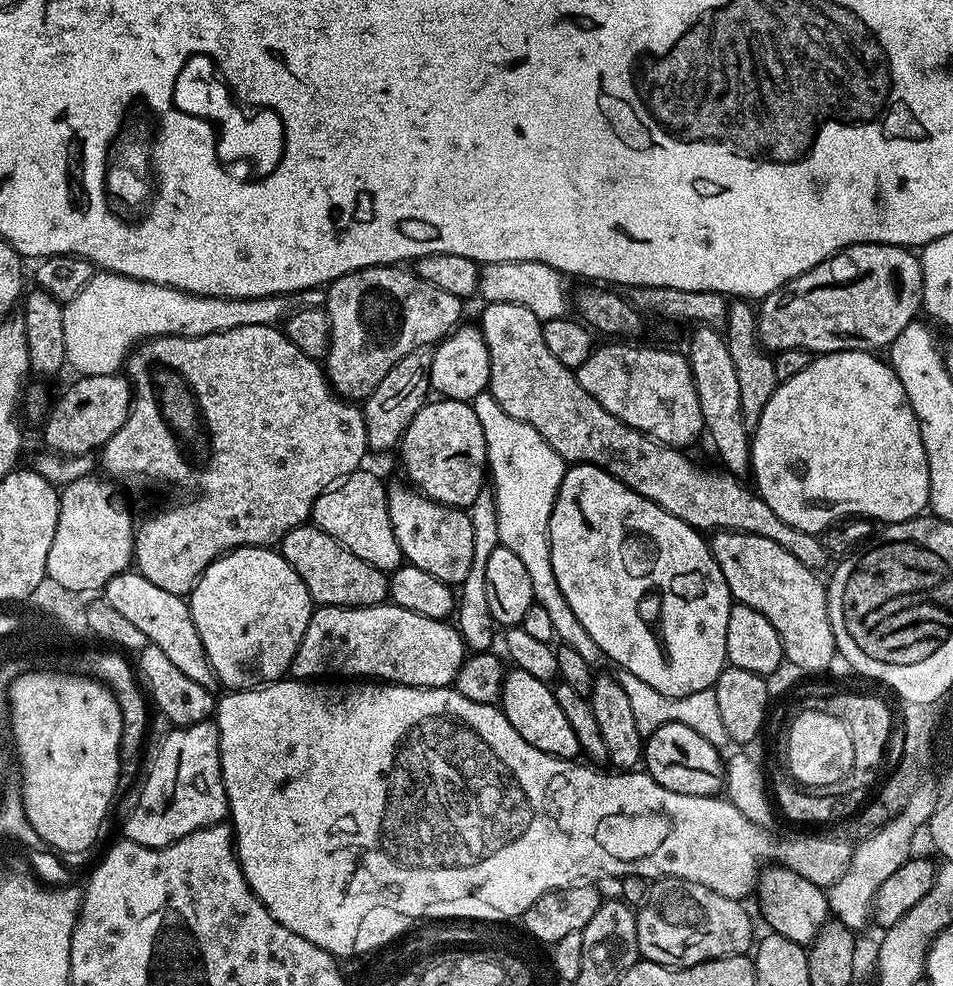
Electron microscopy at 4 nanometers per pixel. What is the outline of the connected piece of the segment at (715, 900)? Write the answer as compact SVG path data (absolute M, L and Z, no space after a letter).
M676 876L661 878L649 887L647 901L639 905L635 913L636 941L641 957L667 968L689 968L723 956L743 956L751 953L754 948L752 920L744 906L741 901L726 898L698 882L679 880Z

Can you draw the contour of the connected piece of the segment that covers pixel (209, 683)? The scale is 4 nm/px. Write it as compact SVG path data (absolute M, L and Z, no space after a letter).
M125 574L110 578L106 589L106 602L114 606L126 618L126 622L134 622L142 634L146 634L148 643L163 650L170 662L186 674L186 678L194 678L198 686L206 686L209 690L217 687L216 671L206 658L206 650L202 646L202 638L198 638L192 612L188 608L188 600L166 594L159 586L149 584L148 579L139 574Z

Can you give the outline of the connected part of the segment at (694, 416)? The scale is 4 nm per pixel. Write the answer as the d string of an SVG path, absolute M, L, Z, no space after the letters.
M604 342L604 345L593 347L592 352L586 358L586 362L582 362L582 366L575 369L576 380L582 386L582 390L586 390L586 394L590 394L599 404L606 410L610 410L610 414L614 414L614 418L618 418L622 422L626 422L626 426L630 426L639 432L645 432L651 436L653 440L659 440L661 444L669 446L685 446L684 444L692 444L704 432L704 423L702 422L702 409L698 407L698 390L694 390L694 378L692 371L688 365L688 357L683 351L671 352L668 348L635 348L632 342Z

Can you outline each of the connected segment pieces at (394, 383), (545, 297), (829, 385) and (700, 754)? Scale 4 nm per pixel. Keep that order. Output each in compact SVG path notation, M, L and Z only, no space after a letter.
M426 347L406 354L406 358L402 358L402 362L398 362L394 366L394 370L390 370L390 374L386 374L386 378L382 378L382 382L378 382L378 390L374 390L374 394L370 394L368 399L363 401L362 411L366 422L366 438L369 449L373 453L388 452L391 448L393 451L410 426L414 414L418 414L418 410L423 408L429 399L428 375L432 365L432 353L433 349Z
M515 260L514 262L498 262L497 264L485 264L480 270L481 301L489 304L498 302L510 302L514 306L526 306L530 314L534 314L543 322L553 320L559 316L567 317L570 312L570 292L565 277L555 272L550 266L533 260Z
M825 352L817 355L802 370L802 374L794 374L794 378L777 383L776 393L766 402L762 410L762 418L751 433L752 466L751 475L756 475L755 491L782 518L782 522L790 522L790 526L798 526L798 530L806 530L817 534L823 533L837 520L845 518L867 518L873 522L897 524L903 520L912 520L921 515L929 507L930 470L926 462L926 446L922 446L922 434L918 426L918 418L910 406L910 398L906 398L906 390L902 390L902 382L898 382L898 374L894 374L891 364L879 355L870 352Z
M675 720L647 733L642 764L658 786L666 786L666 790L674 790L674 794L715 796L724 787L725 761L722 756L720 760L720 752L721 749L706 742L698 730Z

